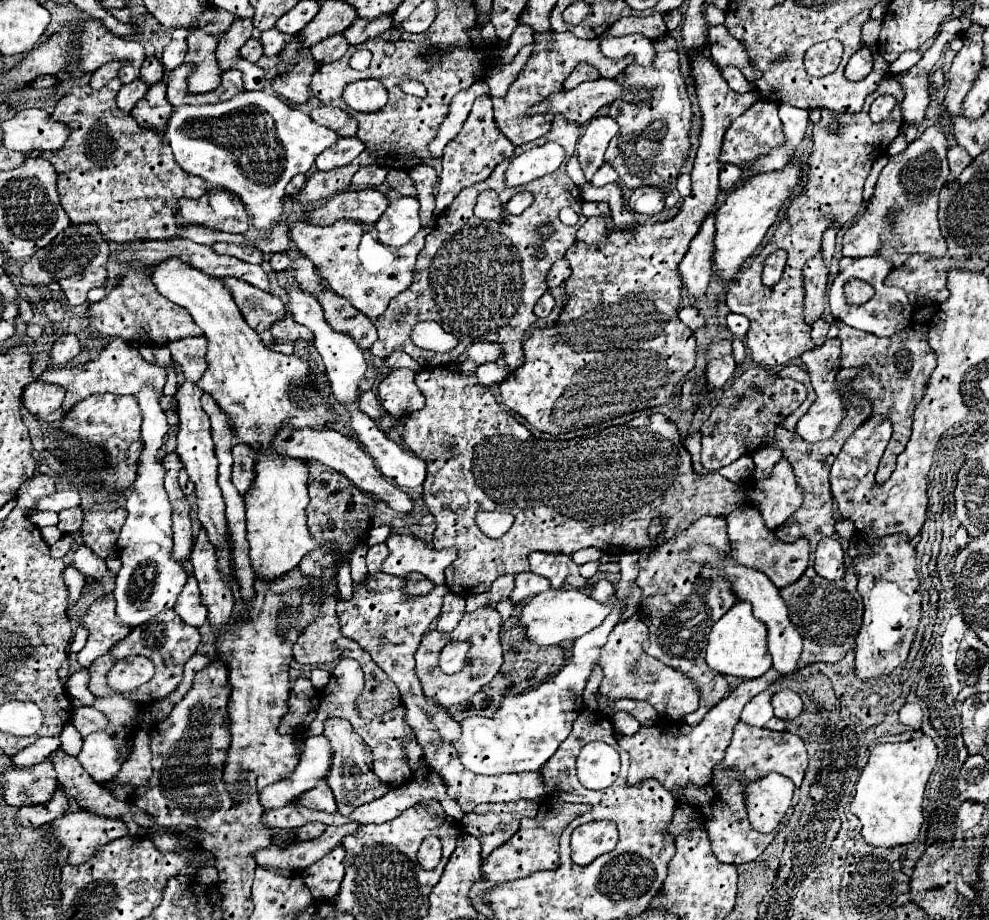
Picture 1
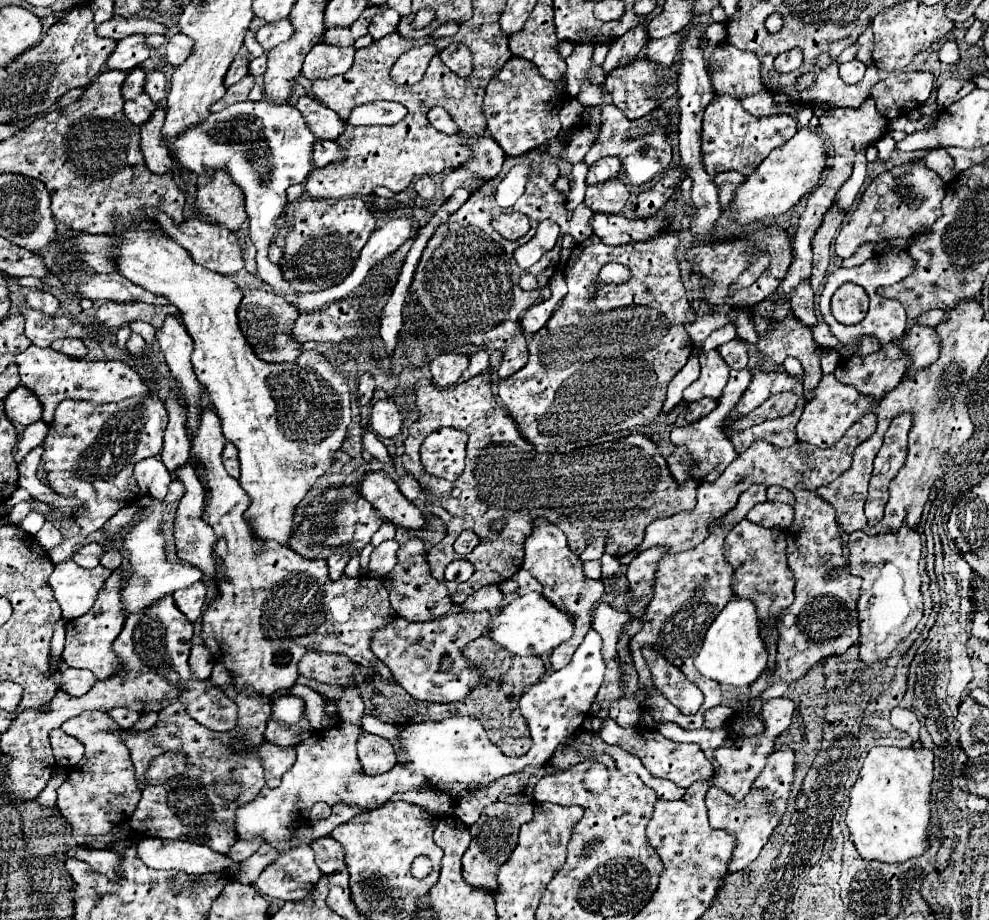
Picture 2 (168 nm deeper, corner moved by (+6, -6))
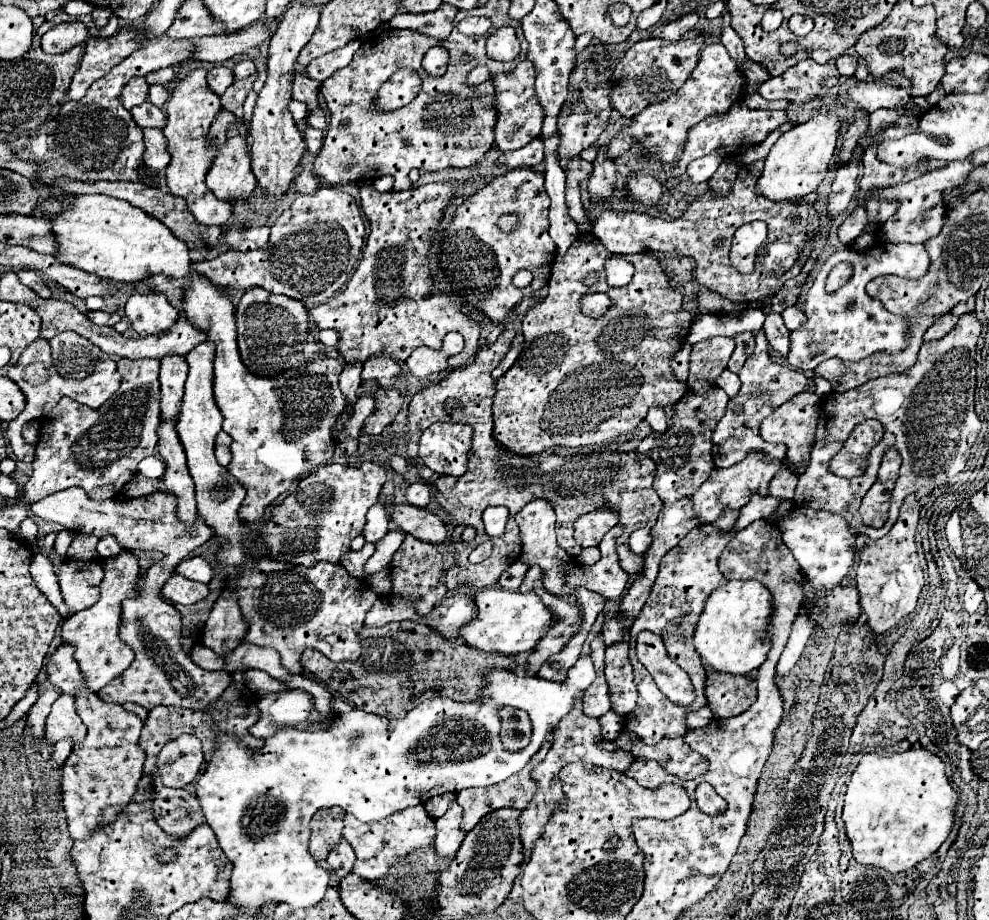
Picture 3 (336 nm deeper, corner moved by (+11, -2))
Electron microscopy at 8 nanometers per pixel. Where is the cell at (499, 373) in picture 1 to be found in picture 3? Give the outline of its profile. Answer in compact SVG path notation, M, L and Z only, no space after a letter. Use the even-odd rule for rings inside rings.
M454 180L430 182L406 192L378 192L374 186L360 188L360 206L370 222L362 262L342 292L308 312L318 328L332 328L342 334L338 350L348 364L368 360L380 352L406 360L418 346L440 350L442 338L448 332L460 332L466 340L464 350L448 358L450 366L466 366L474 360L480 346L480 320L466 316L458 304L432 282L428 270L432 240L438 232L444 208L450 206L454 196Z

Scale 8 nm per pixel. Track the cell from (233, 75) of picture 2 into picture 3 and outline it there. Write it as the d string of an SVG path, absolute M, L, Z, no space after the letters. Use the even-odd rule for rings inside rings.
M216 64L216 66L208 72L206 80L208 80L208 88L210 88L214 94L222 96L224 90L234 82L234 76L232 76L232 72L230 72L226 66Z

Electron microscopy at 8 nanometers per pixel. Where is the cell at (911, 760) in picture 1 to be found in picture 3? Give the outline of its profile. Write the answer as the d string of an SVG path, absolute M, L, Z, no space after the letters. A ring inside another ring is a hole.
M910 748L892 756L864 754L852 774L844 800L844 824L850 842L856 842L856 862L884 868L892 874L914 868L948 838L960 796L944 774L944 762L924 750Z

